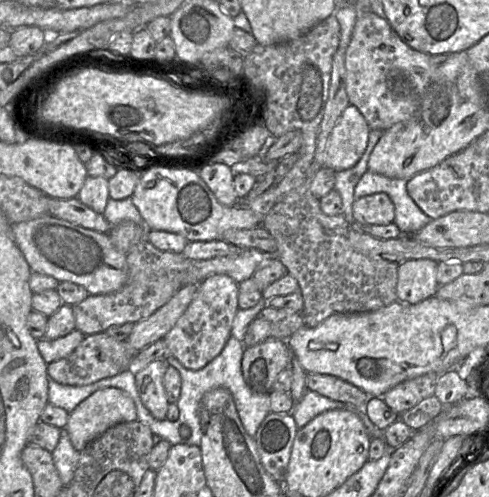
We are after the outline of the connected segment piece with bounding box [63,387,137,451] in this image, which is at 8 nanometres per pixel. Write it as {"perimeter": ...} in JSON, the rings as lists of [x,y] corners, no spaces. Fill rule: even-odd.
{"perimeter":[[[108,387],[95,391],[70,412],[68,422],[63,429],[67,431],[72,446],[77,451],[81,451],[111,426],[135,420],[137,420],[137,410],[132,398],[121,389]]]}

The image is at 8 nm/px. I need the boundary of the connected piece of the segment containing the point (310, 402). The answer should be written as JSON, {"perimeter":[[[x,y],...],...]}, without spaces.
{"perimeter":[[[307,390],[303,398],[294,404],[291,414],[298,426],[302,428],[317,415],[334,409],[354,409],[350,404],[331,400],[317,392]]]}

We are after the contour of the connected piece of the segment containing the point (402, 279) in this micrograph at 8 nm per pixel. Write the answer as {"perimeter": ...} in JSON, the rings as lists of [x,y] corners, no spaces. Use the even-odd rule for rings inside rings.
{"perimeter":[[[430,259],[408,260],[398,266],[398,280],[396,293],[398,300],[409,304],[417,304],[425,299],[435,296],[439,287],[437,276],[438,263]]]}

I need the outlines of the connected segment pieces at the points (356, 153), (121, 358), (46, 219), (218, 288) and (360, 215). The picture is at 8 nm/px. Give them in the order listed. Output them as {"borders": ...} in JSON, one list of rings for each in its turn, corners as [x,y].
{"borders":[[[[349,104],[328,137],[324,167],[336,172],[353,167],[366,150],[370,130],[357,107]]],[[[105,332],[85,336],[70,355],[47,364],[48,376],[64,385],[89,385],[128,370],[136,353],[125,340],[117,340]]],[[[49,214],[11,224],[11,230],[32,272],[51,276],[59,282],[80,285],[89,295],[114,293],[127,281],[126,254],[114,247],[108,233],[86,229]]],[[[214,274],[201,281],[191,303],[163,338],[170,356],[190,370],[202,369],[218,356],[231,336],[239,309],[238,293],[239,283],[224,274]]],[[[384,192],[355,199],[353,218],[358,225],[388,225],[394,221],[395,206]]]]}

